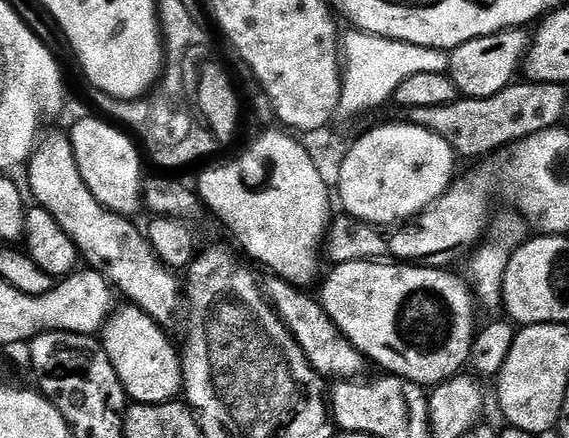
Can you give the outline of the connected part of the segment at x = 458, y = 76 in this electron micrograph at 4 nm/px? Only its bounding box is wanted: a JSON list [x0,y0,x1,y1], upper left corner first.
[447,29,530,99]

